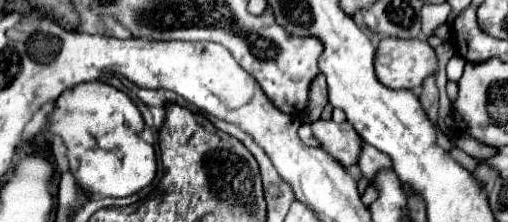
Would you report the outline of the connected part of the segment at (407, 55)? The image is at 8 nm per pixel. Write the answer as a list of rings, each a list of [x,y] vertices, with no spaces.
[[[384,37],[378,41],[376,57],[374,57],[374,69],[380,83],[384,83],[390,89],[418,89],[422,81],[436,71],[436,53],[434,49],[422,41],[422,39],[396,39],[396,37]]]

